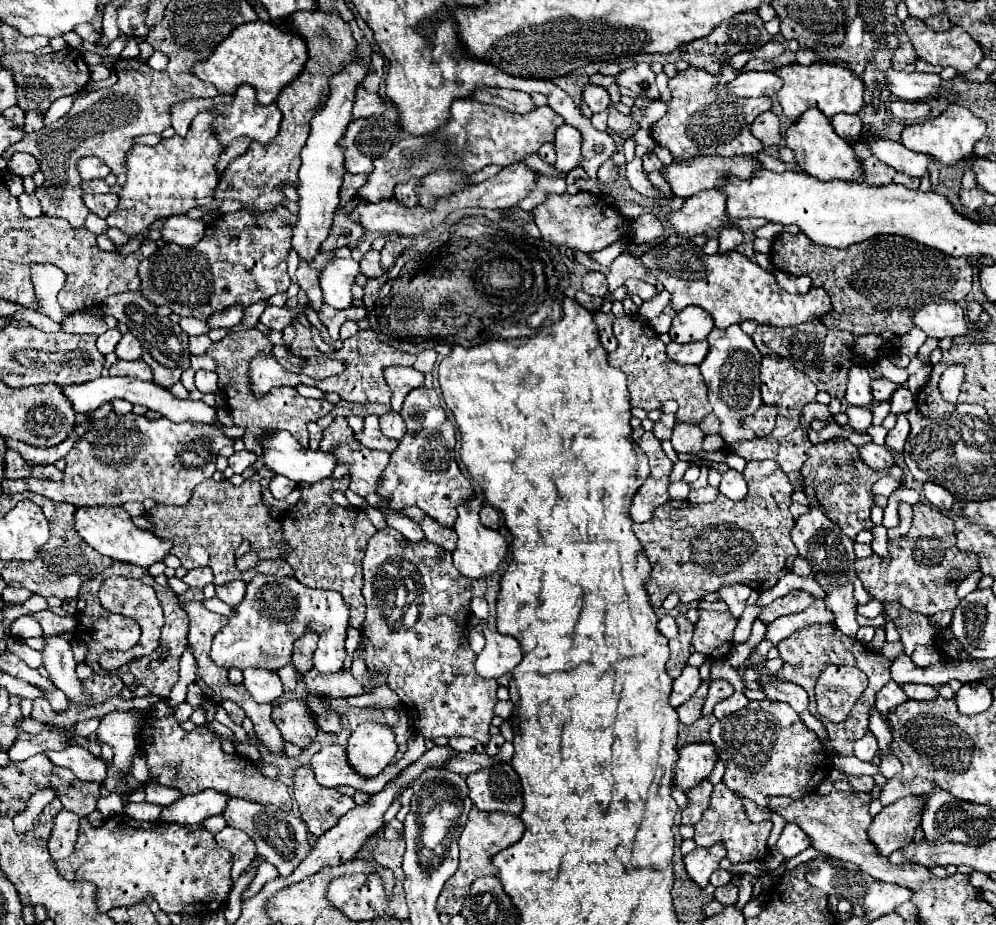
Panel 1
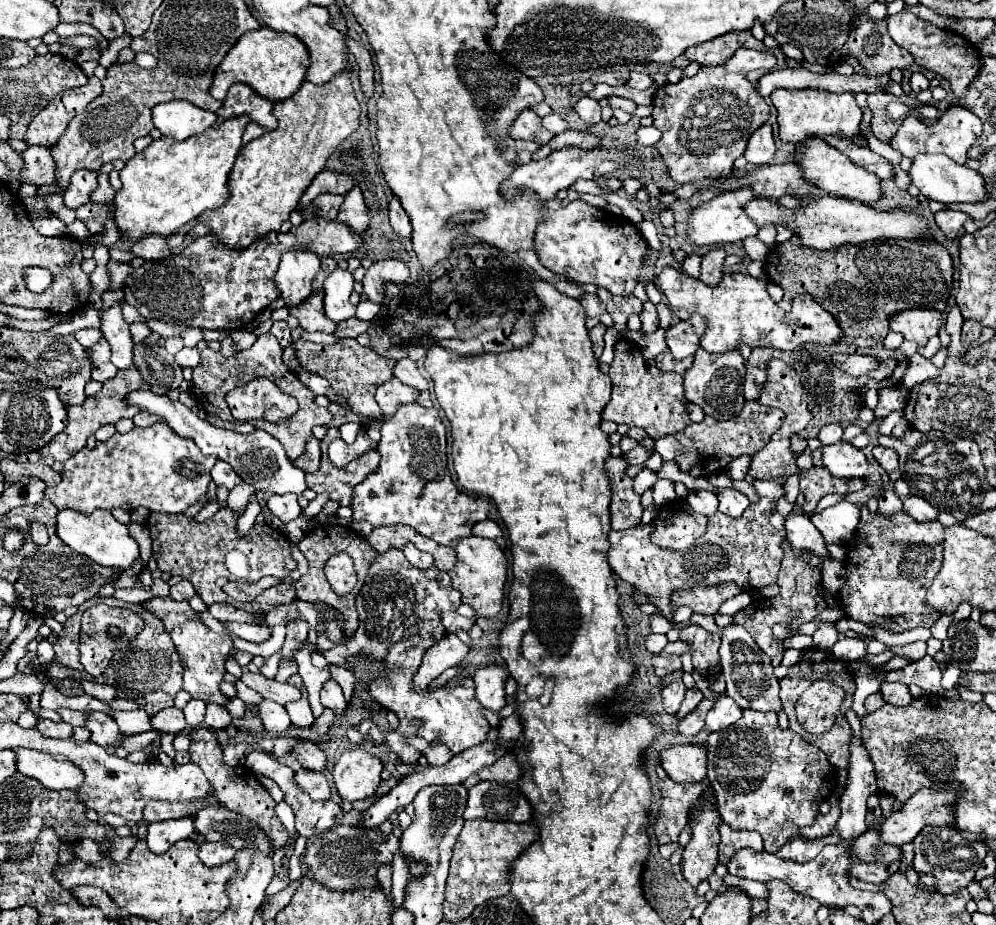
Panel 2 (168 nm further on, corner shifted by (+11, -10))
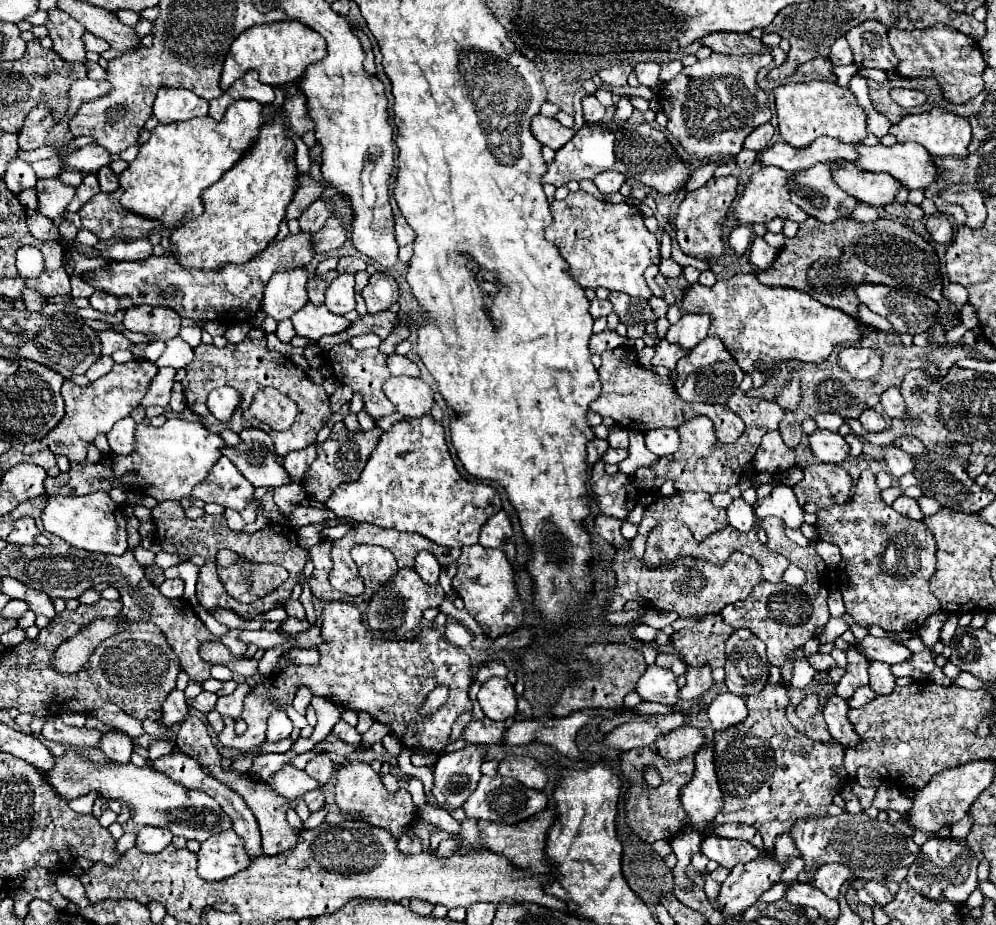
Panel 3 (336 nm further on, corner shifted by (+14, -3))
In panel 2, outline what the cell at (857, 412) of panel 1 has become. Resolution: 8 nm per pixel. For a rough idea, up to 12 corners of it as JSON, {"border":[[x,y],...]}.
{"border":[[825,425],[819,431],[819,441],[831,445],[841,441],[841,425]]}

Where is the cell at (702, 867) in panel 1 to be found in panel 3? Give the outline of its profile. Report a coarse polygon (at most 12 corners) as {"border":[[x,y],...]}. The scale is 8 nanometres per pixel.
{"border":[[714,742],[696,752],[692,780],[680,790],[690,824],[704,834],[722,808]]}

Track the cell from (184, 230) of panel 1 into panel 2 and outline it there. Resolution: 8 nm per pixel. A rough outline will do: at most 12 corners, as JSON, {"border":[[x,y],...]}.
{"border":[[143,237],[131,253],[147,261],[171,255],[165,237]]}

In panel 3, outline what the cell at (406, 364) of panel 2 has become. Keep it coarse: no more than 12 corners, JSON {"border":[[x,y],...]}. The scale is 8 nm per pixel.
{"border":[[388,356],[392,376],[420,376],[418,366],[406,356]]}

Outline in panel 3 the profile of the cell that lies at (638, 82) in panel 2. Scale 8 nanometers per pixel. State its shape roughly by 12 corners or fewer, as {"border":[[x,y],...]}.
{"border":[[638,64],[636,76],[648,88],[660,80],[660,64]]}

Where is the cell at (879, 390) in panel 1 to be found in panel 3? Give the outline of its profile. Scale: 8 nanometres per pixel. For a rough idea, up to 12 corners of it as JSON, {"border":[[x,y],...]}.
{"border":[[898,388],[886,390],[880,402],[890,418],[906,420],[908,408]]}

